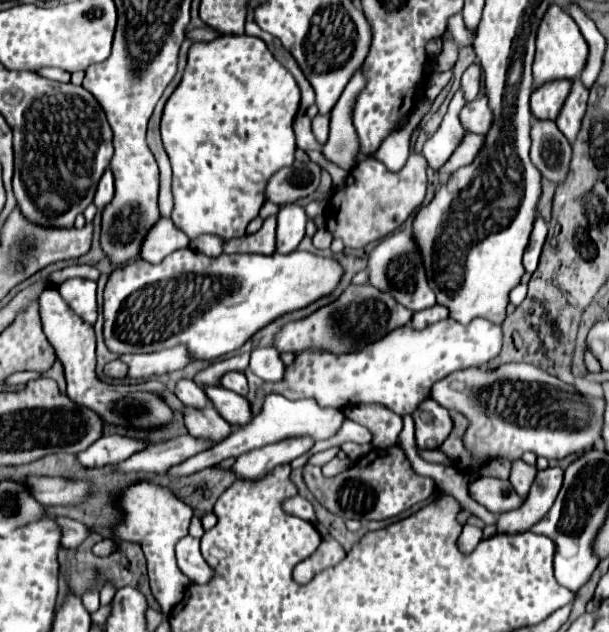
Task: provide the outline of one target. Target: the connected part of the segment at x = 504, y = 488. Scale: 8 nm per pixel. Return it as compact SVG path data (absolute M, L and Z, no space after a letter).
M481 476L469 484L469 494L473 500L483 504L493 514L503 514L513 508L519 508L523 500L513 492L509 480Z

